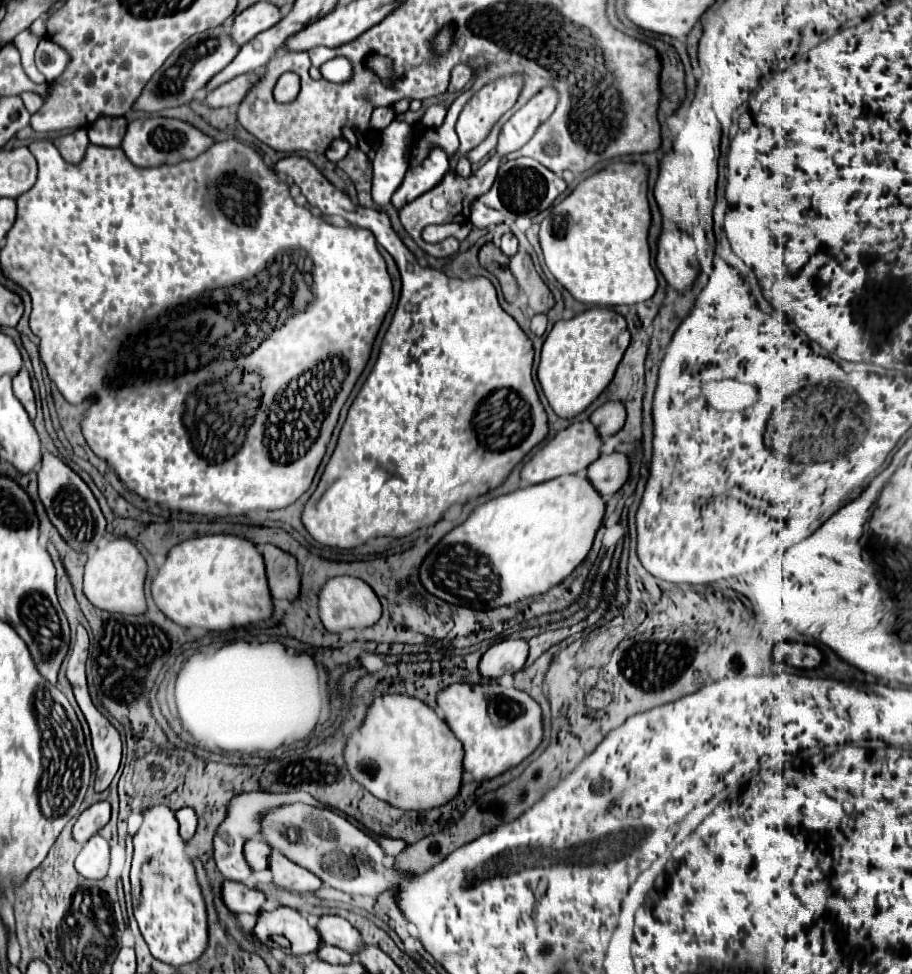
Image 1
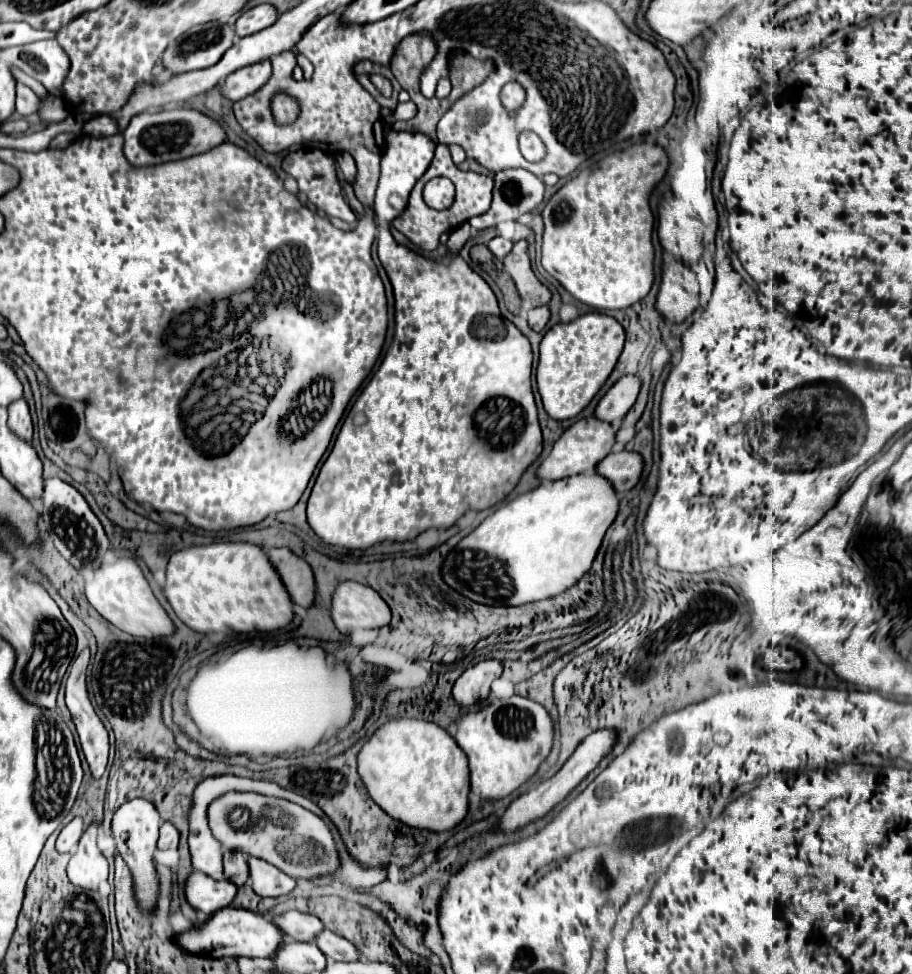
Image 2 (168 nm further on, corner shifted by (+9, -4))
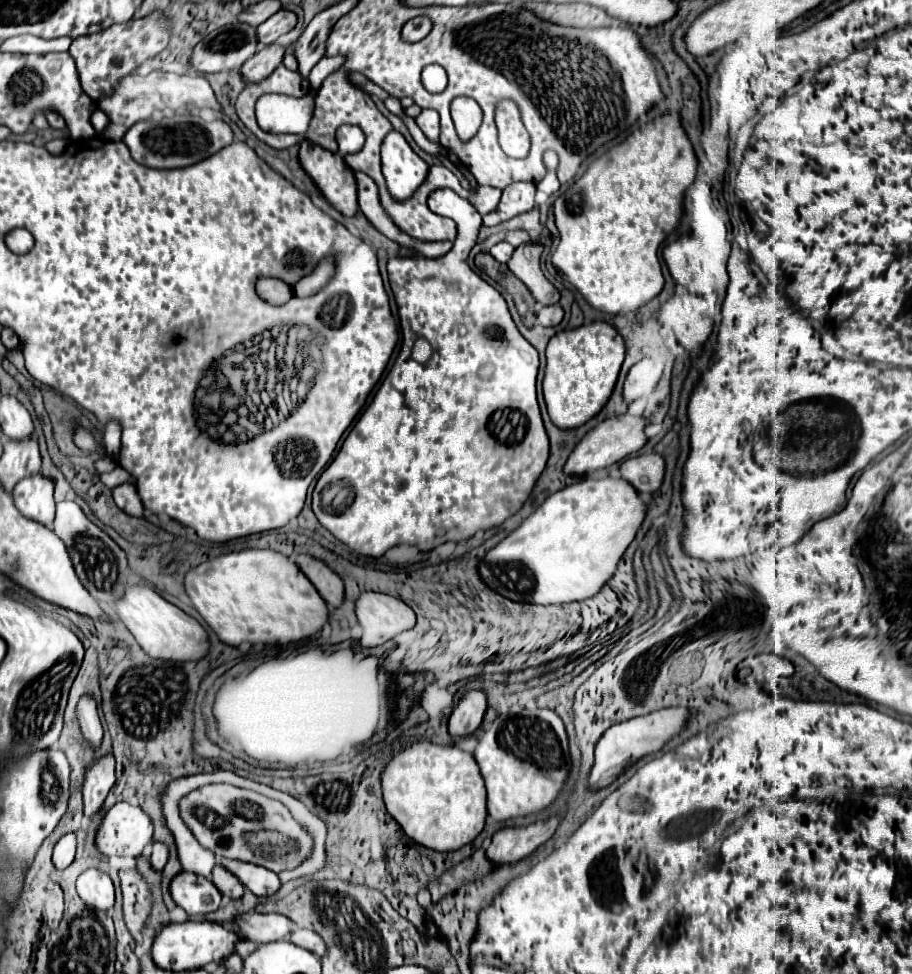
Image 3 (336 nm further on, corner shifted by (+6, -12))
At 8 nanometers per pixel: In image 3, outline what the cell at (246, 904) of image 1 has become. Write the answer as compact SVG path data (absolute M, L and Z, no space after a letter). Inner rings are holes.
M179 872L169 884L169 892L175 904L185 908L189 916L203 916L221 904L221 894L213 882L191 872Z

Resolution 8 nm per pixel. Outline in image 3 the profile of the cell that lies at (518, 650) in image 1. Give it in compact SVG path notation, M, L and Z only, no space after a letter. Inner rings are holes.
M479 690L467 692L449 718L449 734L455 738L471 736L481 726L485 710L487 710L485 694Z

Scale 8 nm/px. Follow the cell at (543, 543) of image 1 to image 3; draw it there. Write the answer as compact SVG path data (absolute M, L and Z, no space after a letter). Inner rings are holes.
M605 476L605 478L583 478L579 480L577 484L571 484L571 486L565 486L563 490L551 494L515 532L511 532L503 542L499 542L487 556L485 560L479 564L479 572L481 572L481 578L487 582L487 586L495 588L497 592L501 592L503 596L511 598L511 600L517 600L517 602L531 602L531 604L565 604L565 602L575 602L575 600L587 600L591 596L595 596L609 580L611 576L615 574L617 570L617 564L619 560L623 558L625 550L629 548L629 544L635 540L635 534L637 530L641 528L643 520L645 520L645 514L647 514L647 504L639 498L639 492L623 478L611 478L611 476Z

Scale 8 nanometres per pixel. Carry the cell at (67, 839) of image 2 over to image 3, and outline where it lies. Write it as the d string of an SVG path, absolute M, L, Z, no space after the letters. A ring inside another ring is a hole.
M65 834L53 850L53 864L57 870L67 868L75 858L75 836L73 834Z

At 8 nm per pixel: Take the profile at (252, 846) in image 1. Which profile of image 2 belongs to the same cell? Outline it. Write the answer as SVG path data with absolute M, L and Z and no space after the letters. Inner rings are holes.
M226 850L224 852L224 874L232 884L242 886L250 876L248 858L238 850Z

